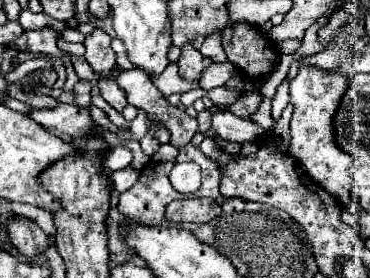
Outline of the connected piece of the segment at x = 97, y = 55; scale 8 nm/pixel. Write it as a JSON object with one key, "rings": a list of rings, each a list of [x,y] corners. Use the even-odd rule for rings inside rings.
{"rings":[[[97,27],[95,31],[91,31],[85,39],[85,59],[91,65],[91,69],[99,75],[103,73],[103,77],[109,79],[113,67],[115,67],[115,53],[111,49],[111,37]]]}

